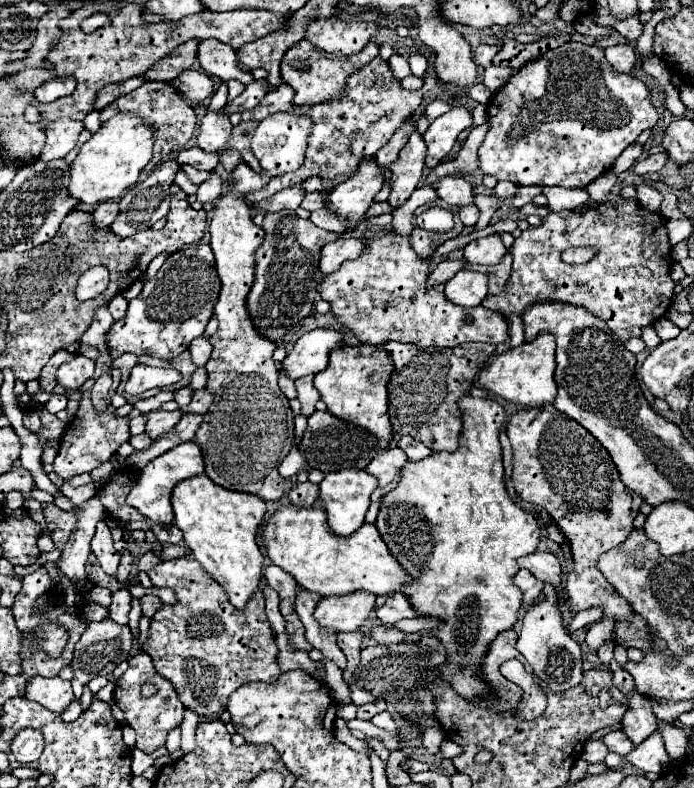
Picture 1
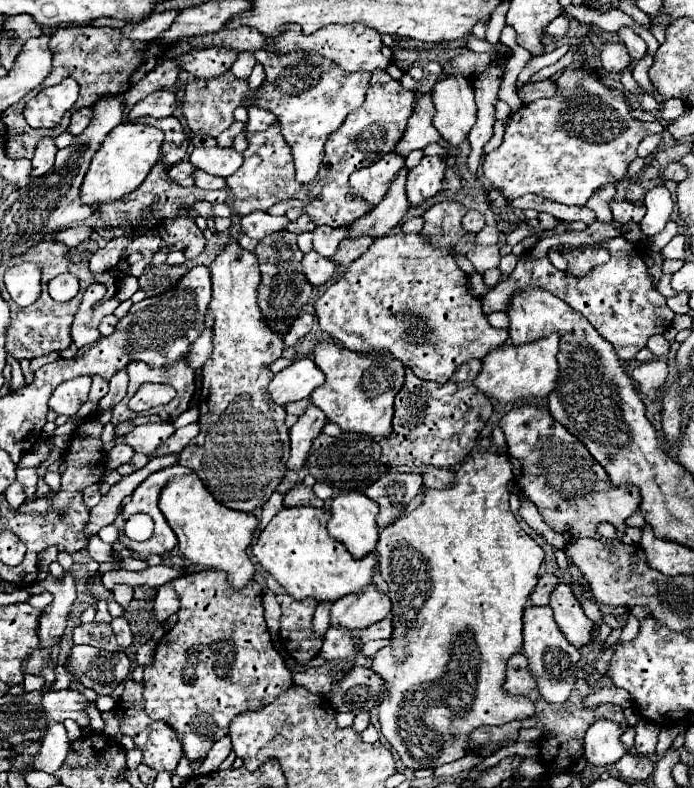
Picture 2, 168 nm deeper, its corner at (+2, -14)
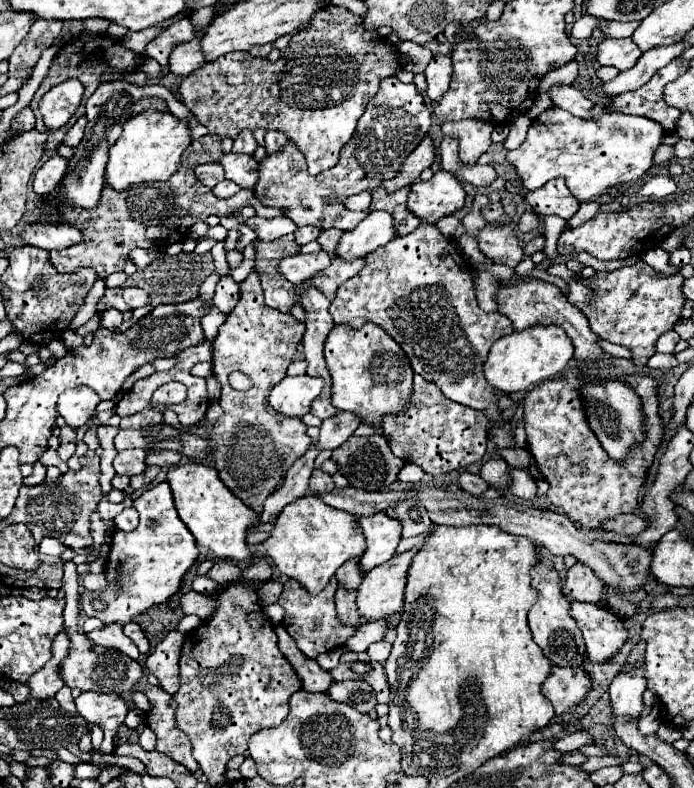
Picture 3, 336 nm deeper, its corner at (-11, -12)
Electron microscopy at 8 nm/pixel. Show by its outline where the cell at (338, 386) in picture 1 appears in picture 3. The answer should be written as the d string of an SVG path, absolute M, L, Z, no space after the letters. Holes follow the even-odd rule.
M366 323L362 329L334 325L324 345L324 357L332 377L332 405L338 411L356 413L364 425L378 429L386 415L402 413L410 405L412 365L400 345L382 327L374 323Z

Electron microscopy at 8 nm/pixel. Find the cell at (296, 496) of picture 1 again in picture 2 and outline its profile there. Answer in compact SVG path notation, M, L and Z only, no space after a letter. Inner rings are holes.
M297 483L285 497L283 497L285 507L295 507L295 505L311 505L311 507L323 507L323 501L315 497L311 487Z

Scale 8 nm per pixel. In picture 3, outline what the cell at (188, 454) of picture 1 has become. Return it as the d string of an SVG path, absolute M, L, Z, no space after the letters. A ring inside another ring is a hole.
M162 481L152 489L144 491L134 501L134 509L140 513L138 527L128 533L114 531L112 535L112 547L106 563L108 587L94 597L84 597L82 593L82 599L80 599L82 611L88 617L102 619L106 625L114 621L126 625L144 609L166 603L168 597L178 591L182 575L192 567L192 563L198 557L196 541L174 509L168 481ZM94 599L100 599L102 603L106 603L106 609L104 611L94 609L92 607Z

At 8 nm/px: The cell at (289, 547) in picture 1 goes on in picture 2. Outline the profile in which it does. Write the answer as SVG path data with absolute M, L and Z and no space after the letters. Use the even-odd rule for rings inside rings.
M283 507L251 547L255 559L293 599L301 601L305 597L315 597L317 601L337 601L339 597L357 593L361 587L371 583L373 567L377 563L375 555L353 559L343 543L325 533L325 519L331 519L327 509Z

